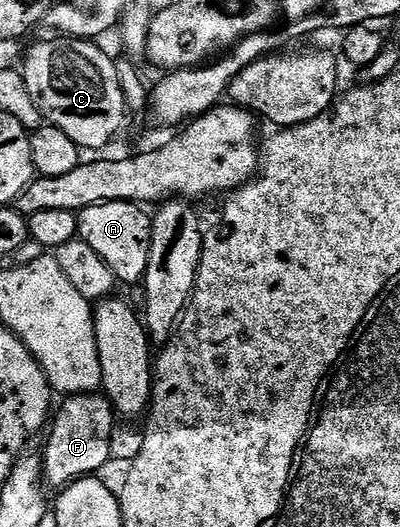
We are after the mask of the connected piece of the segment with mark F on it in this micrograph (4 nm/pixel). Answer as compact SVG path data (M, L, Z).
M80 394L78 397L66 398L64 402L52 420L42 458L44 484L48 488L55 488L55 491L62 490L83 477L94 476L100 472L99 469L108 465L111 461L110 443L116 424L114 421L117 421L111 402L101 395Z

